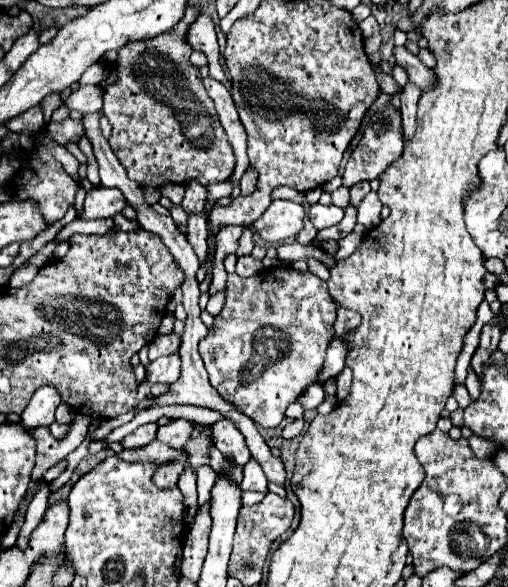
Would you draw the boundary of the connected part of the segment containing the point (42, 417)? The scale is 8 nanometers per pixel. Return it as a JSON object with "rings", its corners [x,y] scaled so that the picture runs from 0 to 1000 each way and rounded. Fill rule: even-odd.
{"rings":[[[89,658],[77,661],[65,678],[57,681],[53,695],[41,705],[41,722],[53,733],[69,733],[77,726],[96,729],[108,719],[108,695],[120,688],[120,678],[112,675],[112,668],[104,668],[104,661]]]}

